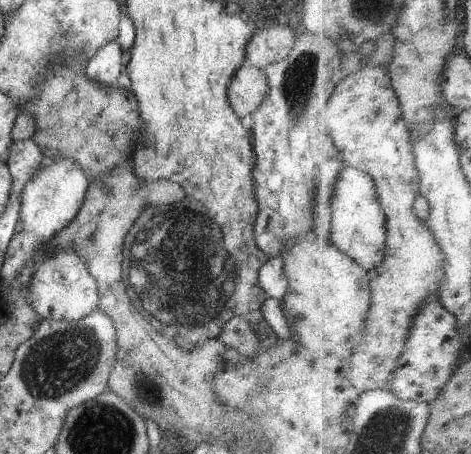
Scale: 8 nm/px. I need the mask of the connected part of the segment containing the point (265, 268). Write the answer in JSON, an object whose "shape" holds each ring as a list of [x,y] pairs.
{"shape":[[[280,256],[269,257],[259,267],[257,280],[266,297],[272,297],[280,302],[286,298],[290,281],[285,275],[283,259]]]}

